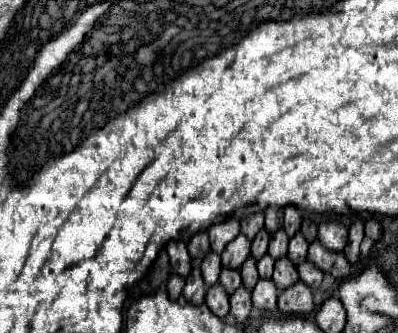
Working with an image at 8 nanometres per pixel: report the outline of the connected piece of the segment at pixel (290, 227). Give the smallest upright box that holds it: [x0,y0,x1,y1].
[283,207,301,237]

